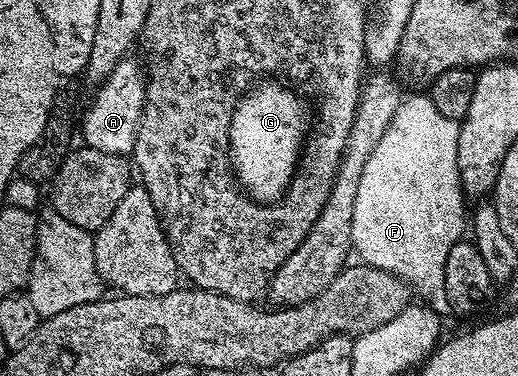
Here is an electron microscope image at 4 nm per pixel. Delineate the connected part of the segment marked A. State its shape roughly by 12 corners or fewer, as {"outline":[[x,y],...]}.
{"outline":[[116,64],[80,118],[100,152],[133,155],[146,109],[144,70]]}

